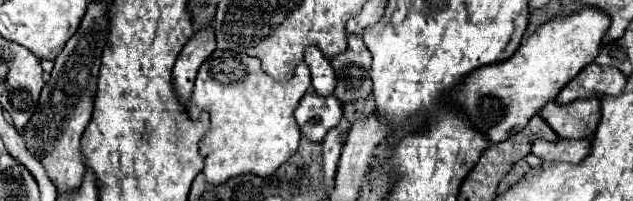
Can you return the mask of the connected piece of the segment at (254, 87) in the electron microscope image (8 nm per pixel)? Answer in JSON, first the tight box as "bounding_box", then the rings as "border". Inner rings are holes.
{"bounding_box":[187,49,311,185],"border":[[[215,49],[201,65],[193,95],[187,103],[191,119],[199,119],[203,111],[211,117],[211,129],[201,139],[199,149],[205,159],[203,175],[211,185],[223,185],[239,175],[273,175],[299,145],[299,127],[293,119],[297,103],[303,99],[311,85],[309,67],[301,63],[289,83],[277,83],[263,73],[255,57],[239,55],[233,51]]]}

